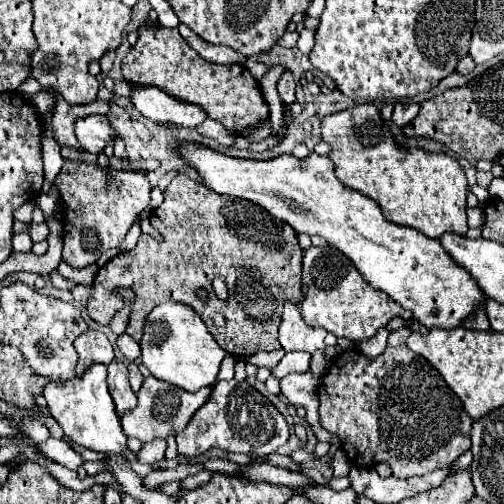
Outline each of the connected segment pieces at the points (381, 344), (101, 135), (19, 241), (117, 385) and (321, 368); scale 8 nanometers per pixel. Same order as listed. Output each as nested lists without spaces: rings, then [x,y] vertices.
[[[381,328],[373,338],[359,342],[359,352],[363,352],[363,354],[369,356],[369,358],[379,356],[379,354],[385,350],[387,336],[389,336],[389,330],[387,330],[387,328]]]
[[[91,114],[91,116],[79,118],[75,122],[75,136],[77,136],[83,150],[99,154],[109,144],[109,140],[117,138],[117,132],[109,124],[107,116]]]
[[[27,232],[14,234],[12,238],[12,248],[16,252],[31,252],[33,241]]]
[[[113,358],[111,364],[107,364],[107,384],[109,384],[109,392],[115,400],[115,408],[117,414],[121,416],[125,410],[131,410],[131,406],[137,404],[137,398],[129,386],[127,380],[127,366],[123,360]]]
[[[285,302],[283,316],[281,316],[281,326],[279,326],[279,344],[283,350],[305,350],[313,354],[313,366],[311,372],[315,376],[325,374],[327,362],[325,360],[325,344],[323,338],[327,332],[323,328],[313,328],[305,324],[301,318],[299,308],[293,302]]]

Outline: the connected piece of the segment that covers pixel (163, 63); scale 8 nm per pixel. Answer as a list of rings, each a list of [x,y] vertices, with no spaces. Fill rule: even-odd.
[[[141,26],[137,44],[123,58],[121,70],[125,80],[131,84],[153,84],[175,98],[203,106],[209,118],[219,120],[227,130],[235,134],[243,134],[251,124],[265,120],[269,114],[269,106],[263,100],[261,88],[251,72],[249,78],[241,78],[245,68],[239,64],[223,66],[207,62],[175,28]]]

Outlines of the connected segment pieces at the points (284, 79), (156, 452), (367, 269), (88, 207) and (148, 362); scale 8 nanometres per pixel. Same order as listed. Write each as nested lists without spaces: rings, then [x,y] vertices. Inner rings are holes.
[[[285,70],[277,82],[277,90],[279,90],[279,96],[285,104],[291,104],[295,102],[295,80],[293,80],[293,74],[291,70]]]
[[[157,440],[157,442],[151,442],[151,444],[143,444],[141,448],[141,462],[145,464],[155,464],[155,462],[161,462],[165,458],[165,450],[167,450],[167,442],[165,440]]]
[[[179,142],[179,150],[185,164],[199,174],[203,186],[211,192],[259,204],[293,226],[297,234],[319,234],[329,246],[343,252],[375,290],[387,292],[405,310],[411,310],[413,318],[423,326],[457,328],[473,312],[473,306],[483,304],[481,288],[473,284],[469,272],[451,262],[437,238],[385,220],[381,206],[373,198],[351,190],[335,178],[329,156],[313,152],[307,158],[281,154],[271,160],[249,160],[225,156],[195,142]]]
[[[65,160],[53,184],[63,202],[63,262],[71,268],[85,268],[97,262],[105,250],[117,248],[137,214],[149,206],[151,184],[147,176],[137,170],[117,170],[113,166],[101,166],[99,162]]]
[[[177,302],[161,304],[149,312],[145,322],[145,334],[139,344],[141,360],[155,378],[189,392],[213,386],[217,382],[219,366],[227,356],[227,352],[209,334],[199,314],[193,312],[193,308],[189,306],[179,306]]]

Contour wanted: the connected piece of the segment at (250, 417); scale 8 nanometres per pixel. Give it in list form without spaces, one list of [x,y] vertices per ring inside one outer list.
[[[221,380],[215,384],[209,400],[195,412],[185,430],[177,436],[177,448],[183,456],[199,456],[211,448],[239,452],[251,458],[267,456],[289,440],[289,424],[281,412],[245,380]]]

